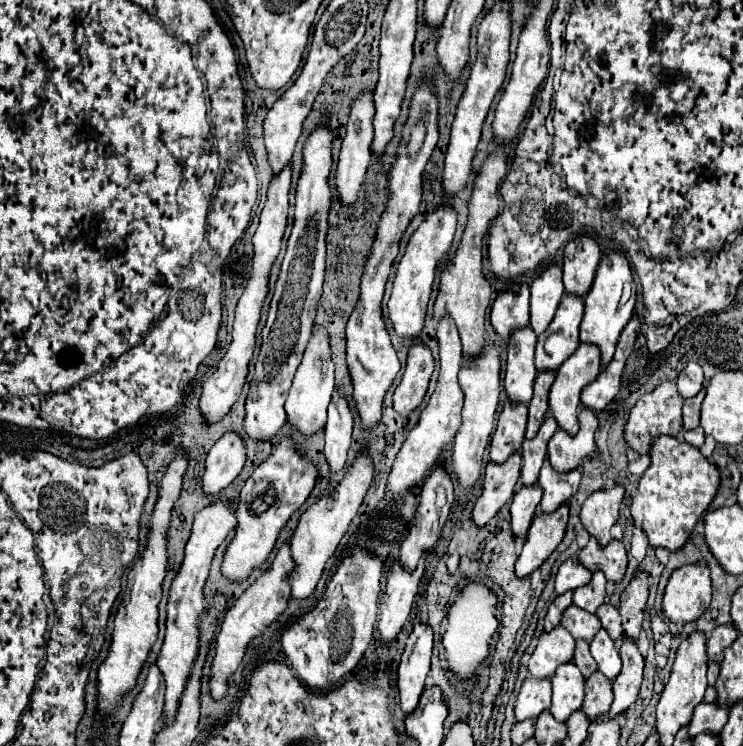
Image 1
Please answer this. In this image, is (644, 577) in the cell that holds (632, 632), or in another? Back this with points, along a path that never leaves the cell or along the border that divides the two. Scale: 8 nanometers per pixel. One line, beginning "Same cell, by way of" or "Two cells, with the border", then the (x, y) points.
Same cell, by way of (637, 605)

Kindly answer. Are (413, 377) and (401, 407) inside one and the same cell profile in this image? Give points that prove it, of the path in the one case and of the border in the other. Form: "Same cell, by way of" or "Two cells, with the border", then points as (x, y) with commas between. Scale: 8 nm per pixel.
Same cell, by way of (401, 392)

